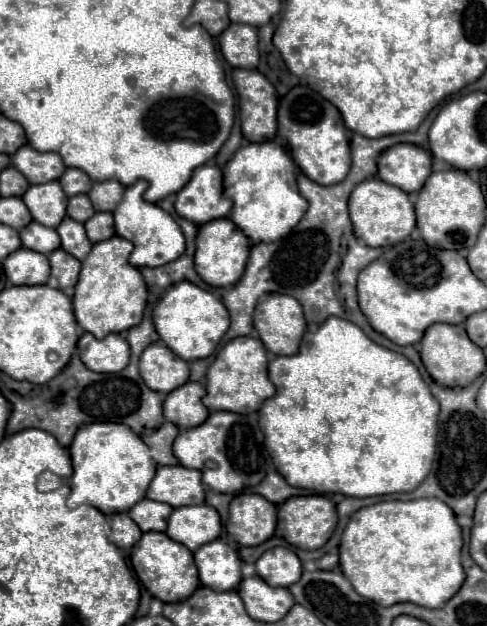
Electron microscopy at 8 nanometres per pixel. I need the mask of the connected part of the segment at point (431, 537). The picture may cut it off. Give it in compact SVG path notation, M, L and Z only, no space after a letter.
M441 499L381 501L359 509L349 519L339 545L341 571L355 591L373 603L395 605L409 601L439 609L465 581L461 547L461 527L451 507Z

